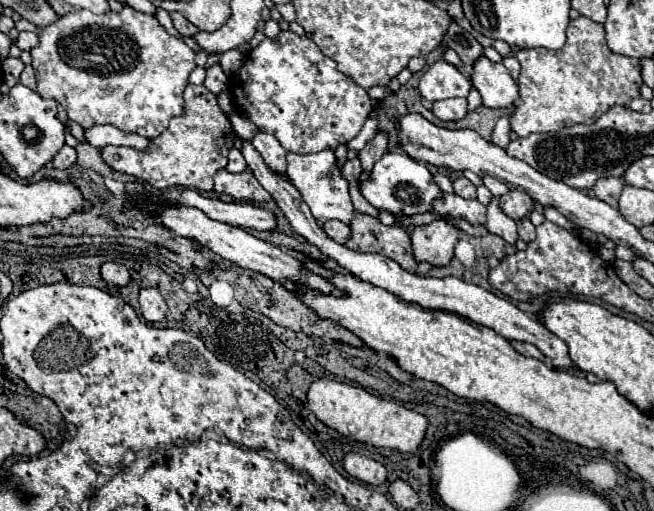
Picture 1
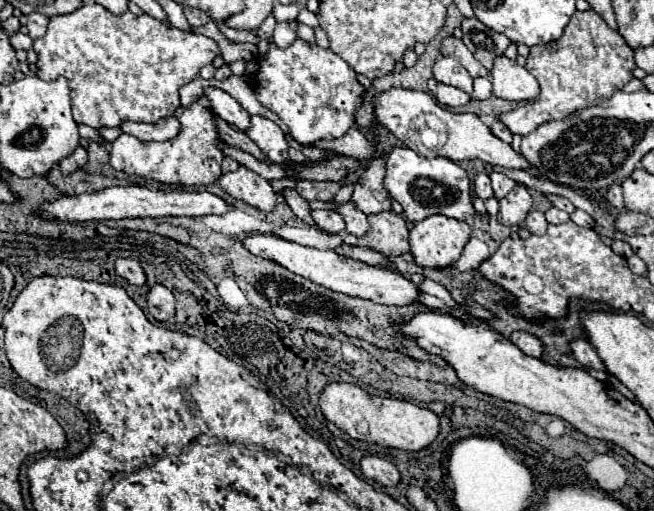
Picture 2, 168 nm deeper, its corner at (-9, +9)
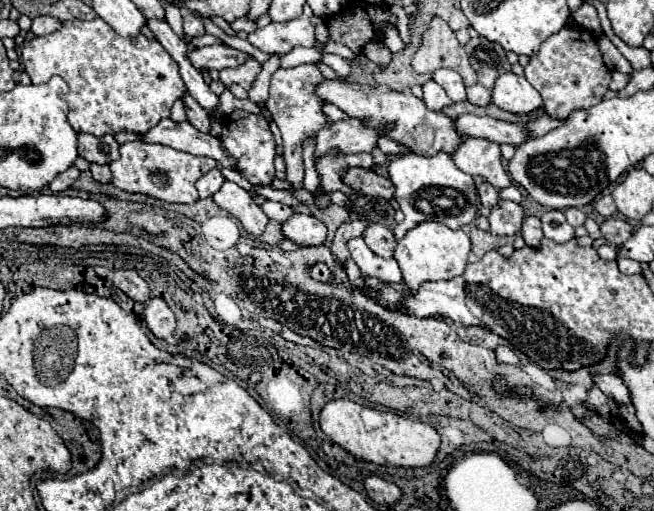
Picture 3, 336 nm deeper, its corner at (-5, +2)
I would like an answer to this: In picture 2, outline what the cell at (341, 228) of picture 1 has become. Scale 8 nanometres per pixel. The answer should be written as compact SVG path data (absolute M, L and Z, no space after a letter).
M313 210L313 222L317 224L317 228L329 234L341 232L345 228L345 220L335 210Z

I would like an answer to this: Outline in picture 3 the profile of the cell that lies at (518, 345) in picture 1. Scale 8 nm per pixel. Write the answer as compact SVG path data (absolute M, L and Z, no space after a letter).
M499 345L499 347L495 349L495 353L497 353L497 359L499 359L501 363L519 365L519 357L513 353L513 349L511 349L511 347L507 347L507 345Z

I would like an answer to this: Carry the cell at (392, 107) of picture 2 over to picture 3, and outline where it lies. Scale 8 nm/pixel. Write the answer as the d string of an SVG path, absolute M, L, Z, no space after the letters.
M325 79L317 87L317 95L333 105L337 105L341 111L345 111L353 119L361 119L371 129L381 131L387 139L393 139L395 143L407 147L415 155L433 157L439 151L445 151L447 155L453 155L457 147L467 139L461 135L455 127L455 121L443 113L429 111L423 99L417 99L409 91L383 91L379 87L371 85L355 85L347 81L329 81Z

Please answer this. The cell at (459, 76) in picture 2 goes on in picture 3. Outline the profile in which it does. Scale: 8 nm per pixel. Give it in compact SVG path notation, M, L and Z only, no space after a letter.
M437 69L433 73L433 81L439 83L455 103L465 101L465 85L463 85L463 79L461 79L461 75L457 71L453 71L453 69Z

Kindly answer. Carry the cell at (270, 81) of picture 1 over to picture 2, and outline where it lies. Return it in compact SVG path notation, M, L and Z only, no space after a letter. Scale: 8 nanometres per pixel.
M297 38L285 50L271 44L259 66L253 80L257 100L283 120L289 134L301 146L313 146L317 140L341 138L355 122L355 108L363 100L363 86L357 82L353 68L331 50L323 50L315 44L311 46Z

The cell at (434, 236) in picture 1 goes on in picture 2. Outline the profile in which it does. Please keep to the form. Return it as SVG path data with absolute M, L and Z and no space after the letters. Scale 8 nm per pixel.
M439 214L417 222L409 230L413 260L423 268L453 266L469 238L471 228L465 222Z

